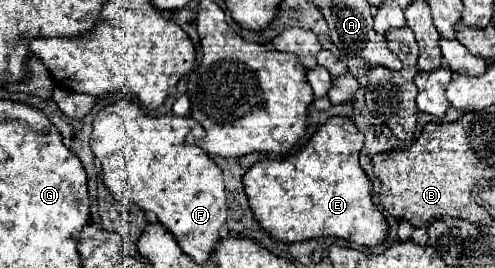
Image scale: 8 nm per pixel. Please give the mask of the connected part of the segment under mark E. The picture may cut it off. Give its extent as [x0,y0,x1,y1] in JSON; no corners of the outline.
[244,117,388,247]

